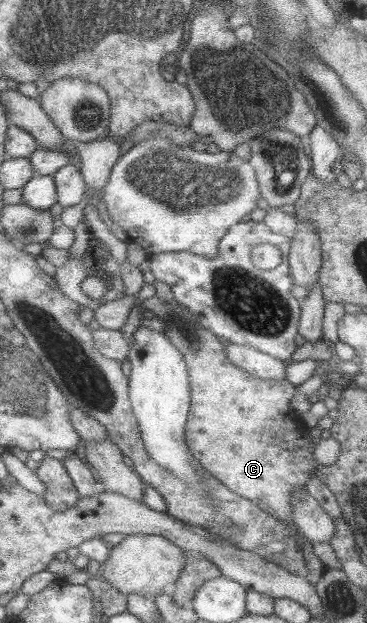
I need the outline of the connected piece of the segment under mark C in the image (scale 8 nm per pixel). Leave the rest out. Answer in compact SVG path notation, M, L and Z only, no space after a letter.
M152 296L144 300L144 307L155 314L154 320L160 319L165 324L165 333L175 343L176 348L184 354L187 367L191 375L191 397L192 397L192 408L191 417L188 421L187 426L187 442L188 446L192 450L193 456L197 458L200 463L202 461L202 467L206 467L207 471L210 471L214 477L218 477L220 481L227 485L230 490L234 490L240 497L247 498L250 502L254 502L255 505L259 506L259 509L264 510L266 513L274 515L279 518L280 521L284 521L286 525L295 525L292 521L292 495L297 490L305 489L306 481L308 477L317 473L319 466L316 460L313 458L313 449L315 447L314 442L310 440L310 435L307 427L301 423L301 419L298 414L295 414L290 407L290 399L292 399L292 393L295 389L288 381L271 381L263 380L258 377L253 377L250 373L245 373L242 369L239 369L233 362L228 358L226 341L224 341L218 334L215 334L210 329L204 328L204 324L194 317L194 312L190 312L190 308L184 304L173 302L166 302L160 299L160 297Z

